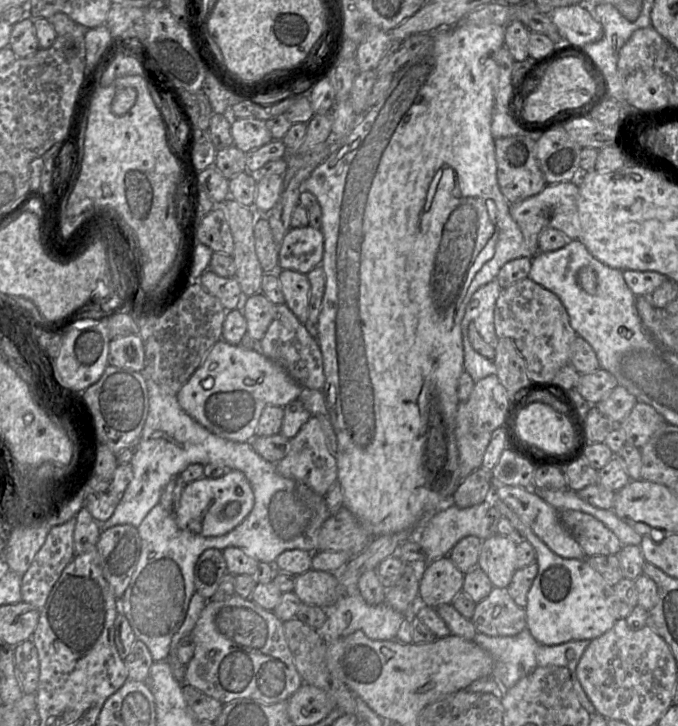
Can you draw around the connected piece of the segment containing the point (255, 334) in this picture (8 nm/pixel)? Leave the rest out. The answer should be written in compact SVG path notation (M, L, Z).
M262 292L244 296L243 315L247 321L247 332L255 340L261 340L275 314L275 304Z

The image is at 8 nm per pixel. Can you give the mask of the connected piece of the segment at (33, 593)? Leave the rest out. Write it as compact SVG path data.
M76 517L53 527L32 561L22 575L22 601L42 609L48 595L61 576L64 568L74 558L74 528Z

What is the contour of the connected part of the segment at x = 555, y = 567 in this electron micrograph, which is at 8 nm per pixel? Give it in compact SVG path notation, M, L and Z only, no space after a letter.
M493 492L493 506L499 511L499 513L503 516L506 517L514 527L516 531L516 542L518 539L525 539L528 542L531 543L531 545L534 547L536 551L536 560L535 562L538 565L538 572L533 580L533 583L529 589L529 592L527 594L527 605L525 606L525 613L526 613L526 625L527 628L529 629L530 633L532 636L537 640L537 642L540 645L559 645L562 643L566 643L569 641L573 640L593 640L601 635L603 635L605 632L607 632L609 629L612 628L614 625L615 621L617 620L611 613L611 603L612 603L612 598L614 595L614 586L610 585L600 573L598 573L596 570L594 570L586 561L586 559L566 559L562 558L559 555L555 554L552 552L548 546L533 532L533 530L530 528L529 525L527 525L505 502L502 500L494 497L494 492Z

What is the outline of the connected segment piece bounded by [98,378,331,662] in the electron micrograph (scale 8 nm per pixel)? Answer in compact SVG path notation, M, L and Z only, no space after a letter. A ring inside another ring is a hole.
M146 378L149 409L142 434L136 445L130 465L132 479L121 496L113 514L105 522L98 522L102 531L116 525L129 524L137 528L141 539L140 557L130 582L119 600L119 613L128 620L137 640L149 649L152 659L166 661L173 635L183 624L190 600L195 593L194 568L199 556L207 549L224 550L227 547L241 549L258 562L274 565L276 558L285 550L299 549L317 552L318 533L330 517L325 496L314 492L304 483L285 478L276 470L276 463L263 459L253 449L251 442L235 442L219 437L188 415L179 405L176 394L167 394L151 379ZM199 463L220 465L227 470L241 471L247 478L254 495L254 505L247 517L229 533L217 537L203 537L177 526L175 517L159 503L169 481L179 476L189 465Z

